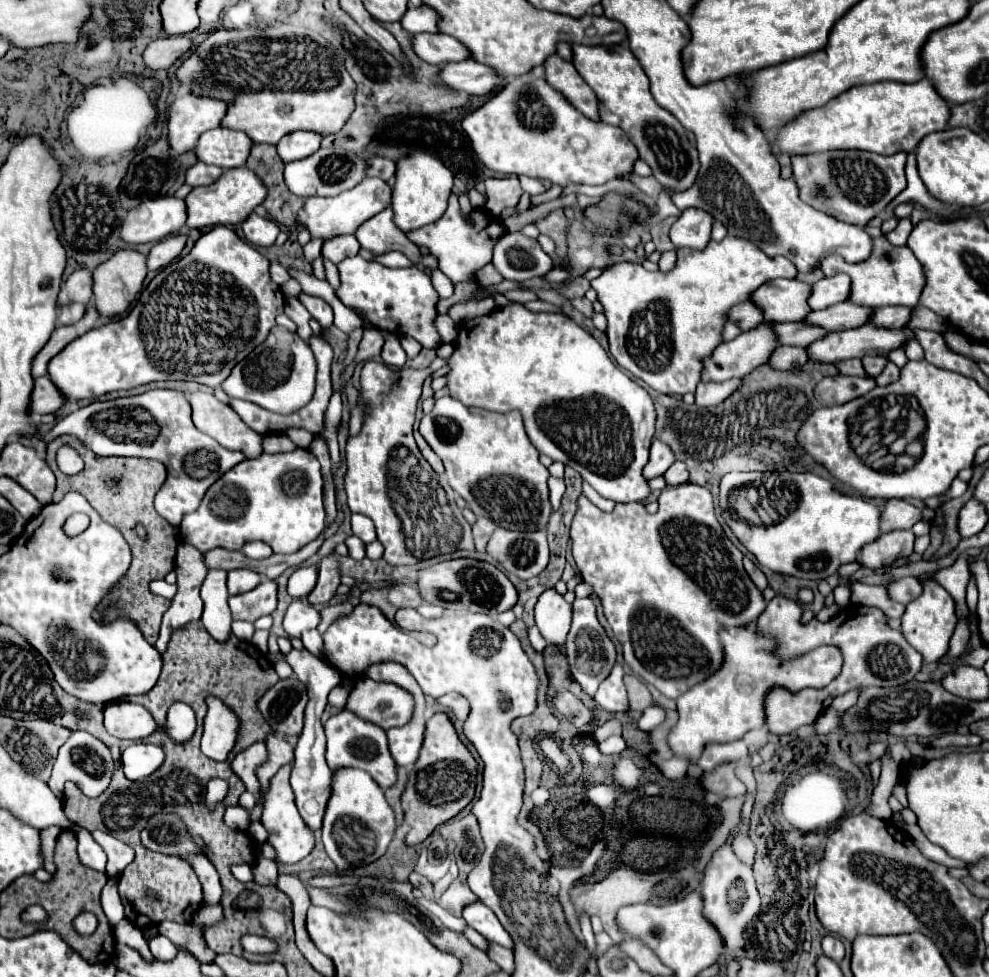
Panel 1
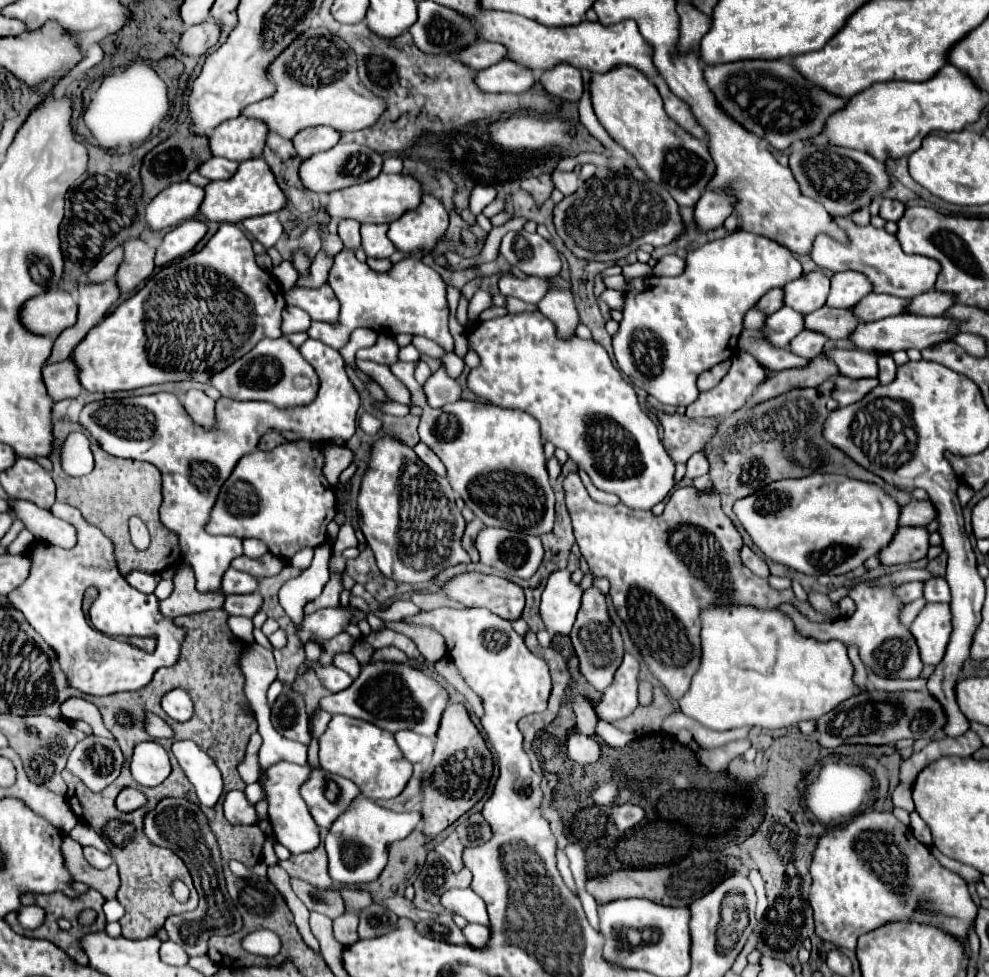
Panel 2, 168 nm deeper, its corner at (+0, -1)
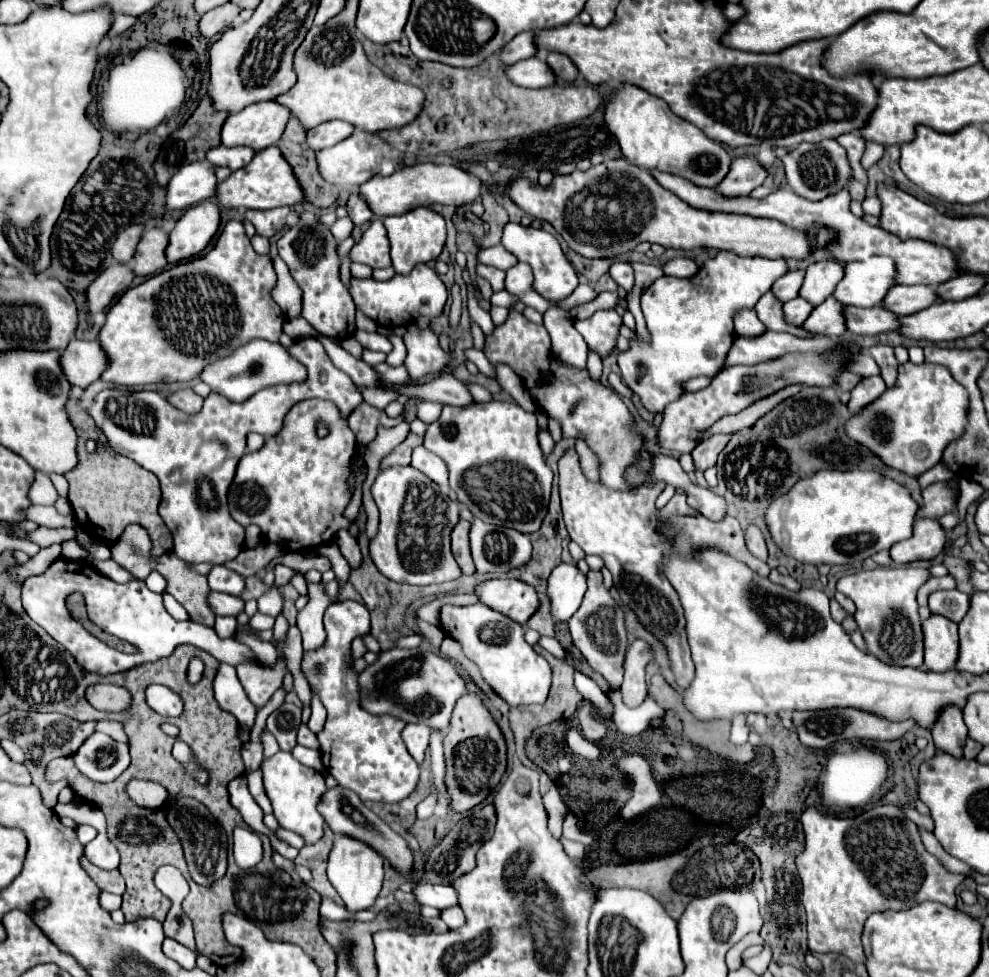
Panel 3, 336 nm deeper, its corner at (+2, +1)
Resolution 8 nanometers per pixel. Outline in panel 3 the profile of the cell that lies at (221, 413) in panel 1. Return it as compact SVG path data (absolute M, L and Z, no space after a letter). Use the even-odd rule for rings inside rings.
M184 388L184 390L174 392L174 394L168 398L168 402L170 402L172 406L176 406L178 410L186 412L186 414L198 414L200 408L202 408L204 398L198 396L192 388Z

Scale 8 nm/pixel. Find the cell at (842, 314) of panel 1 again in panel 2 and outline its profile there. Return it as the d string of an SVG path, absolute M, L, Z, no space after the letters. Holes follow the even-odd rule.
M868 294L852 310L860 316L862 322L876 322L906 312L908 302L910 302L908 298L898 298L892 294Z

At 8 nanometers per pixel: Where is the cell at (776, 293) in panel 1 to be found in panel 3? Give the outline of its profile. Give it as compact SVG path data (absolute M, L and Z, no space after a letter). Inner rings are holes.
M824 260L810 264L800 288L800 296L812 306L820 306L836 288L844 276L844 266L834 260Z

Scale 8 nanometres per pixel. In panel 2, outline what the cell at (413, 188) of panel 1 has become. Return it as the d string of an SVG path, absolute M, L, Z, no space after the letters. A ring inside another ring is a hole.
M424 194L422 204L416 210L406 212L402 218L390 224L388 238L398 252L430 254L438 240L446 234L448 212L442 202L432 194Z

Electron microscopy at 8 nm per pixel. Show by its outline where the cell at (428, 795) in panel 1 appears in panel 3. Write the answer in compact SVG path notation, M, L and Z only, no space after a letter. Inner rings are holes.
M464 694L454 708L450 730L444 736L444 760L446 760L446 796L452 812L466 812L480 804L500 782L506 770L506 744L500 728L490 712L484 708L480 696Z

